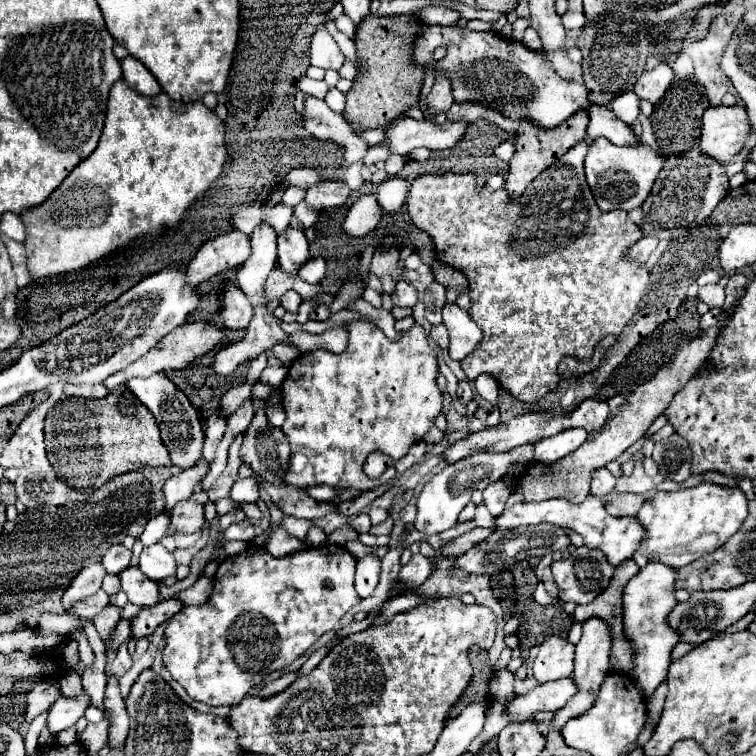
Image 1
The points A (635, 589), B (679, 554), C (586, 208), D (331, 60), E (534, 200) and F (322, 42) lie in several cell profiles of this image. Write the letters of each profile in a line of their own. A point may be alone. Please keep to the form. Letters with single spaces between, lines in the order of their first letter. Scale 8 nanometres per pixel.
A
B
C E
D F

